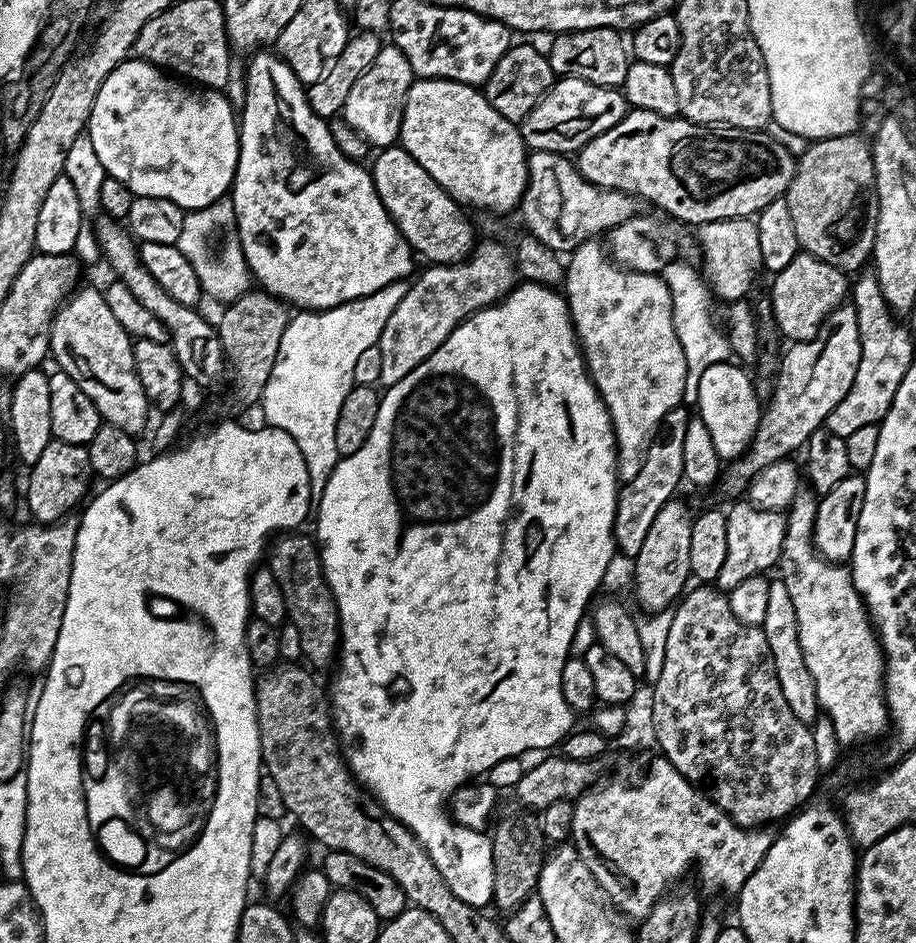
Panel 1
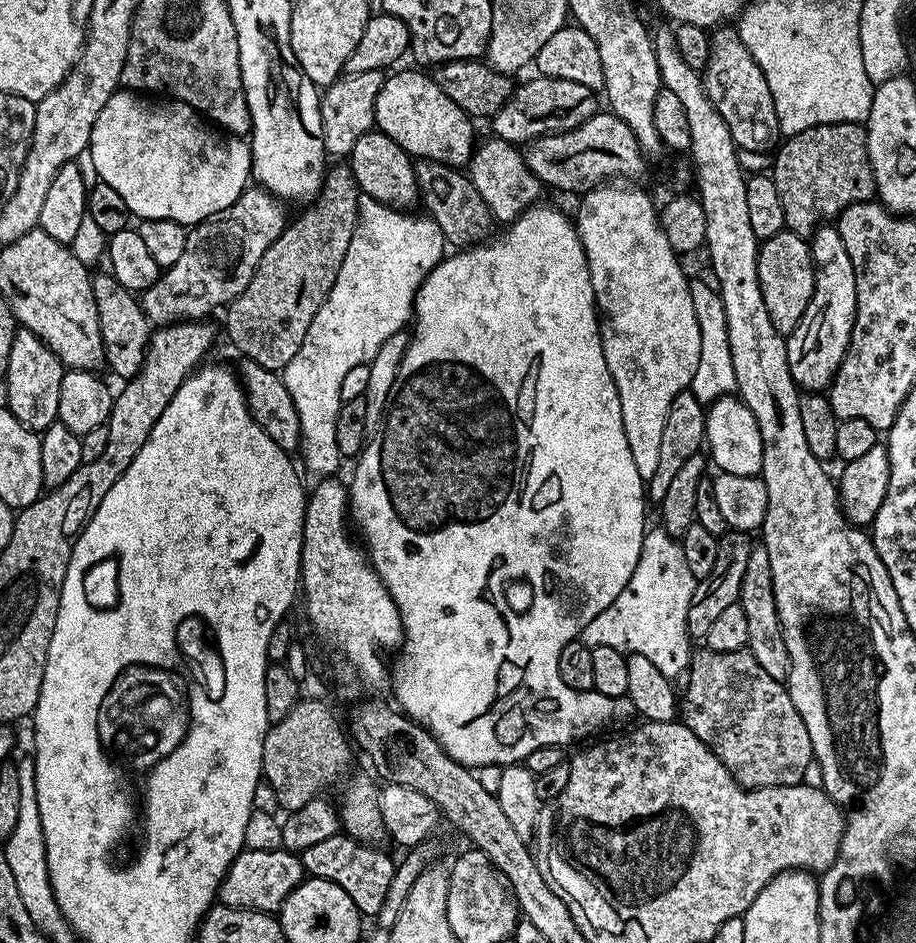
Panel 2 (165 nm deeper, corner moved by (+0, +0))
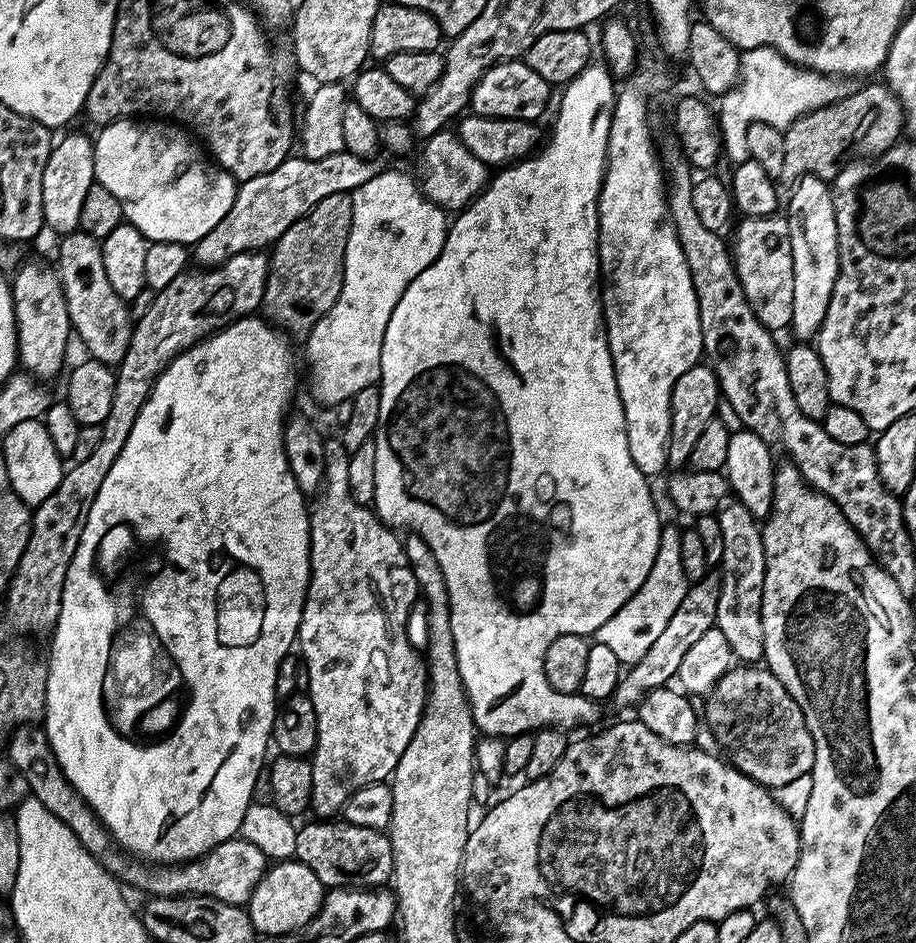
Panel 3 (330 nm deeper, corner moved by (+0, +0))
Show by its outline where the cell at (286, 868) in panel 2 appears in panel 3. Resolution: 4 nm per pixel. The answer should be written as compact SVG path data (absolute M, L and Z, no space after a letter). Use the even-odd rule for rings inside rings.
M21 726L12 733L7 745L6 756L22 770L28 783L29 793L56 818L66 822L82 842L82 846L94 859L104 865L111 876L116 877L121 885L129 889L137 888L140 892L148 892L149 897L154 896L209 896L218 902L227 904L247 905L248 899L254 894L254 886L264 877L270 867L267 856L258 850L258 846L250 846L250 842L233 838L214 846L206 855L198 860L190 860L182 864L158 864L143 858L133 858L127 851L114 846L111 832L104 827L100 817L92 807L80 797L75 783L64 777L64 771L52 753L43 727ZM132 859L132 860L131 860ZM129 884L129 885L128 885Z

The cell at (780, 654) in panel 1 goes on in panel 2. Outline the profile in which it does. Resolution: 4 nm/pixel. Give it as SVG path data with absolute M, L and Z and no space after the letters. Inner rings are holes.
M753 543L750 558L746 561L746 574L742 577L742 588L738 601L742 610L746 610L746 630L748 631L747 651L758 658L758 666L770 674L770 678L784 682L788 678L790 658L786 650L786 642L782 638L780 619L774 598L774 576L770 574L770 554L763 543Z

